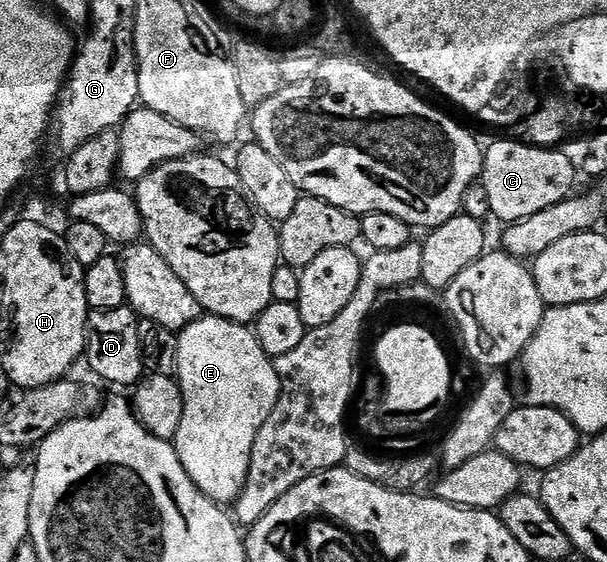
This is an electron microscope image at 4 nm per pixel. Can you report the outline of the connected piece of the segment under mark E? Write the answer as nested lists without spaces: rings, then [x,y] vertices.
[[[203,315],[177,336],[177,380],[183,392],[183,414],[173,442],[175,450],[189,479],[193,479],[195,486],[207,498],[233,503],[239,498],[247,478],[257,431],[261,431],[265,419],[269,419],[273,407],[277,407],[279,376],[275,362],[267,356],[254,332],[236,321]]]

